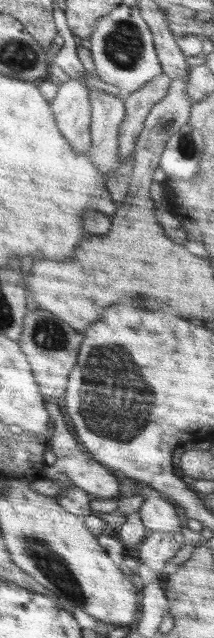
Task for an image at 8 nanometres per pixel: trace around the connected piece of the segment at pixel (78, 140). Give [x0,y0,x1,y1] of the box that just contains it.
[50,79,93,153]

